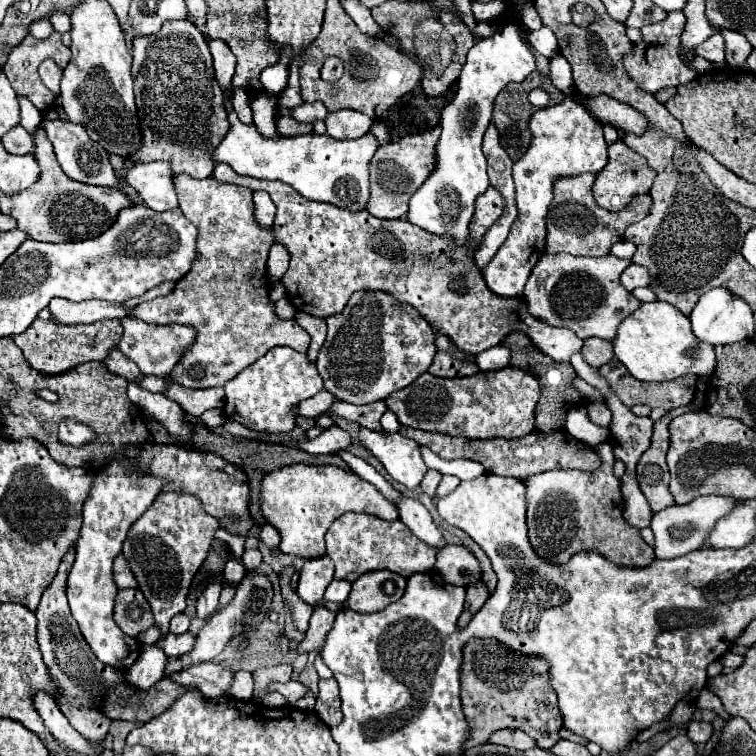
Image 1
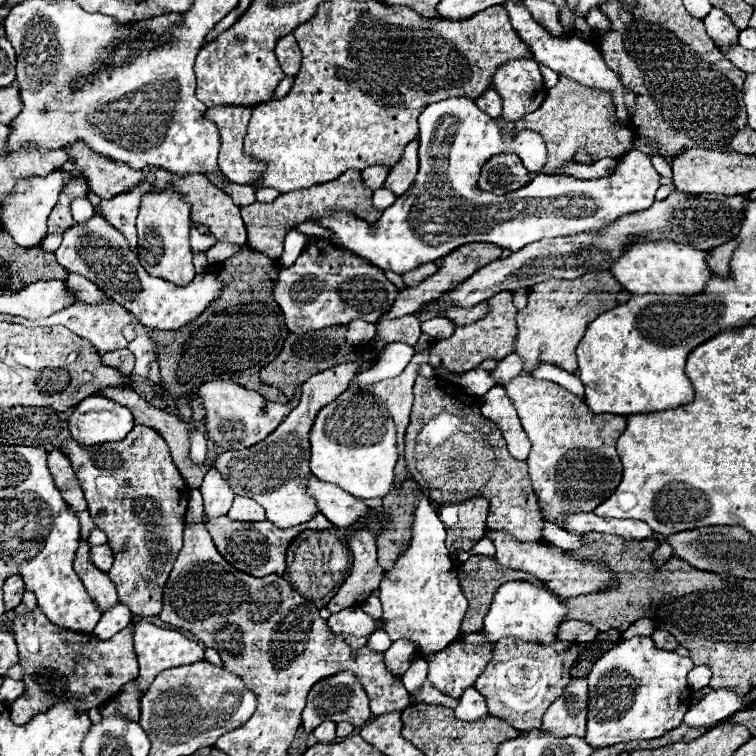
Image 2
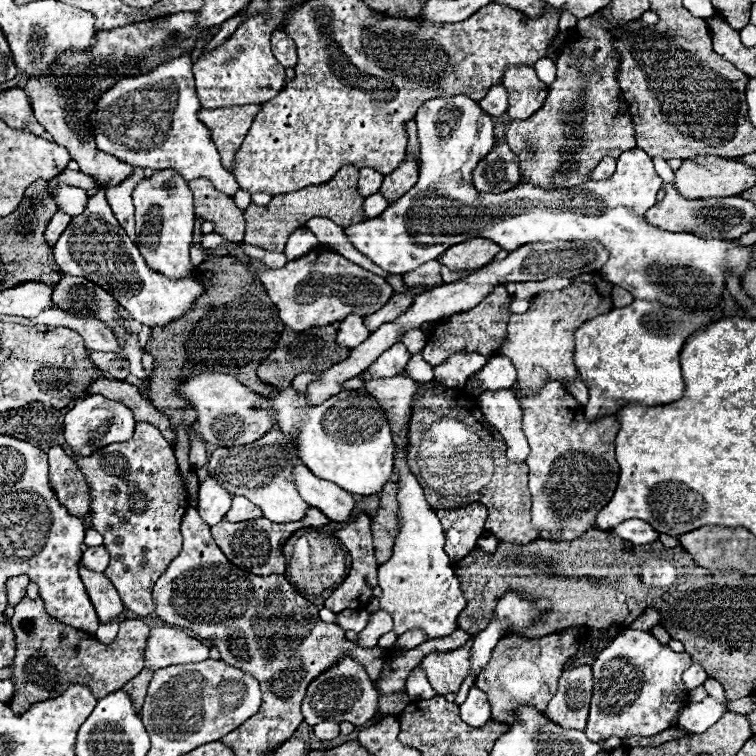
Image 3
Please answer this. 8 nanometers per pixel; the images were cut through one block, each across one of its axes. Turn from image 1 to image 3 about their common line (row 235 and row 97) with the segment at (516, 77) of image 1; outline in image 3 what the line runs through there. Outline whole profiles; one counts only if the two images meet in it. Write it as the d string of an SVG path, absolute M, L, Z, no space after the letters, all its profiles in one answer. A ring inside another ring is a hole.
M464 94L452 98L438 96L426 100L416 112L416 124L422 160L420 178L416 186L408 190L400 200L390 204L380 216L344 228L344 234L348 236L350 244L390 274L412 272L424 262L438 258L450 246L470 238L488 238L500 244L504 250L516 250L520 248L520 244L532 242L598 240L604 246L608 246L610 252L604 270L598 270L598 274L604 280L620 288L626 288L634 298L640 300L656 300L664 306L676 306L682 302L680 298L686 298L688 310L710 310L724 300L726 274L732 272L738 278L742 278L752 266L752 246L740 246L736 244L736 240L700 238L688 232L666 232L646 222L644 212L648 212L648 208L656 204L656 192L662 188L662 180L656 176L652 168L652 158L648 158L648 154L640 148L624 152L616 164L616 172L606 180L590 180L574 188L556 188L548 192L542 188L524 186L512 188L502 194L484 194L472 186L472 168L494 146L494 122L478 106L478 102L470 100Z

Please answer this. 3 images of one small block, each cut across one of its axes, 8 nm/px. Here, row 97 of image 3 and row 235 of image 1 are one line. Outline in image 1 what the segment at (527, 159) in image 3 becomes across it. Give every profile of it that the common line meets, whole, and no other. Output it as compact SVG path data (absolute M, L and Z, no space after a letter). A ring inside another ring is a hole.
M580 174L570 178L560 178L554 182L554 200L548 210L548 236L546 236L546 252L548 254L572 254L572 256L606 256L610 246L622 240L624 230L640 222L650 212L650 194L638 194L622 212L608 212L600 208L592 195L595 174Z

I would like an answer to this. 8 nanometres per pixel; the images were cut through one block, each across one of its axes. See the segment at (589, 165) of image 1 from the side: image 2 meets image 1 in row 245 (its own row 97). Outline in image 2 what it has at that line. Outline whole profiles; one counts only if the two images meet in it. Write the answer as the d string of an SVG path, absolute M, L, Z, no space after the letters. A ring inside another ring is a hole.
M516 60L500 66L492 76L490 86L500 92L504 100L502 118L508 122L516 122L540 108L548 92L538 62L534 60Z

